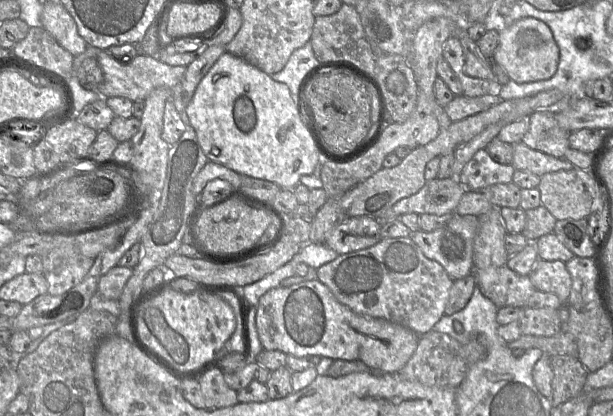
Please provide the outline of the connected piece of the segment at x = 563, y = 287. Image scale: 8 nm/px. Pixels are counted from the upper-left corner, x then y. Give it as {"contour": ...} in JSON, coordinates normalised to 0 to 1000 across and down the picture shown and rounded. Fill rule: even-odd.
{"contour":[[[876,623],[861,663],[876,700],[902,704],[923,733],[933,668],[920,630]]]}

